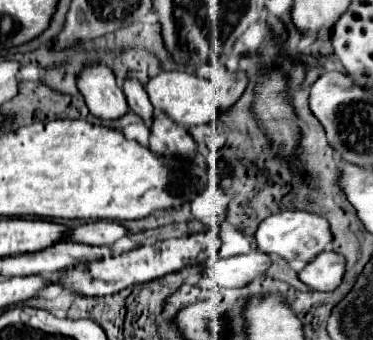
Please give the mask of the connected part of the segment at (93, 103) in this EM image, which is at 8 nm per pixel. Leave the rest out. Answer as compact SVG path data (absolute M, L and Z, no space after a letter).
M105 63L87 65L77 75L77 89L89 111L101 119L117 119L127 113L127 101L115 73Z

